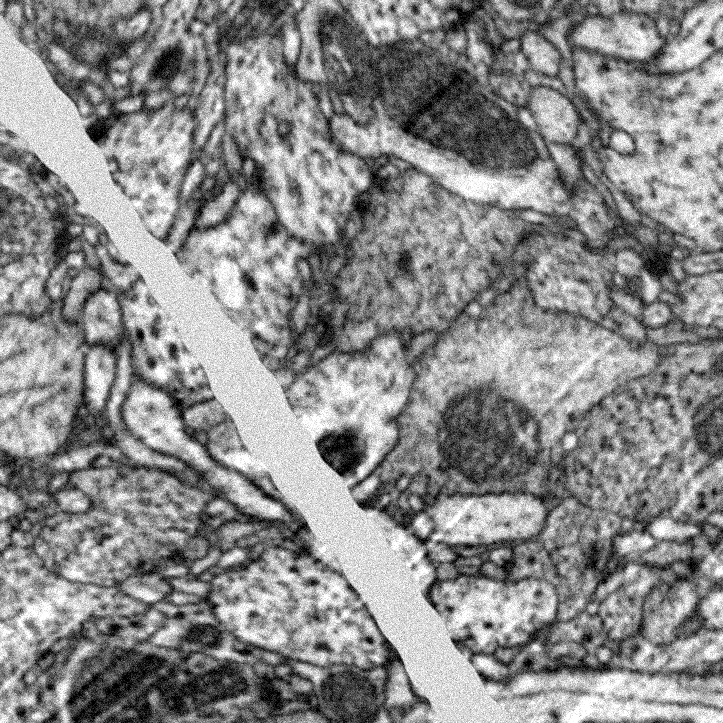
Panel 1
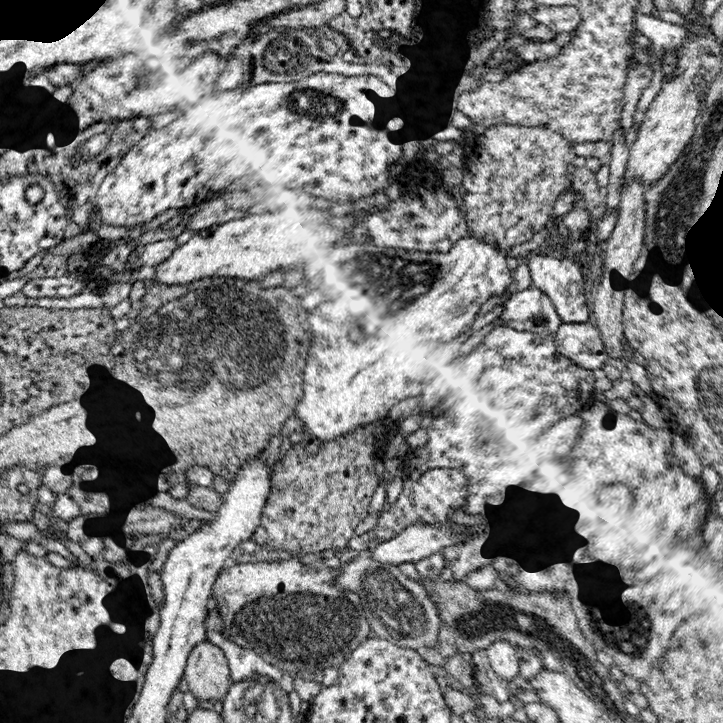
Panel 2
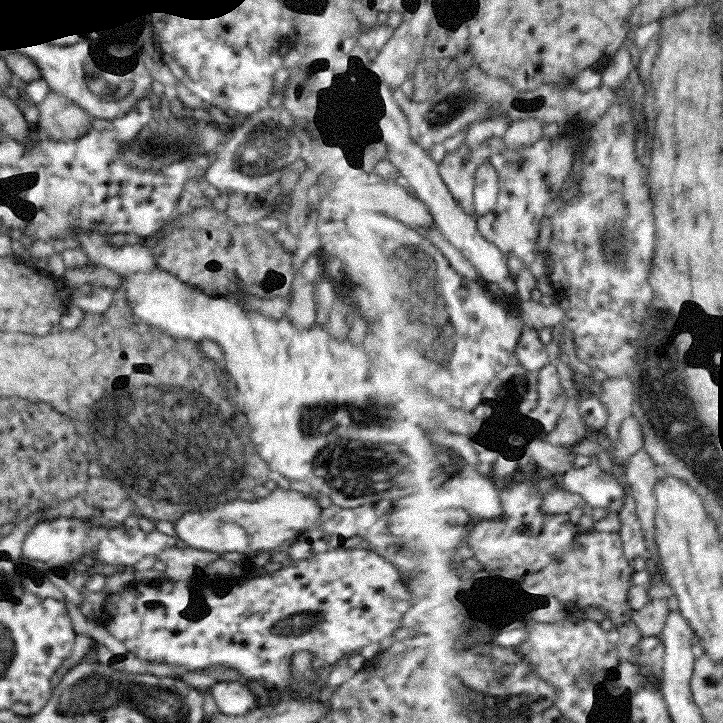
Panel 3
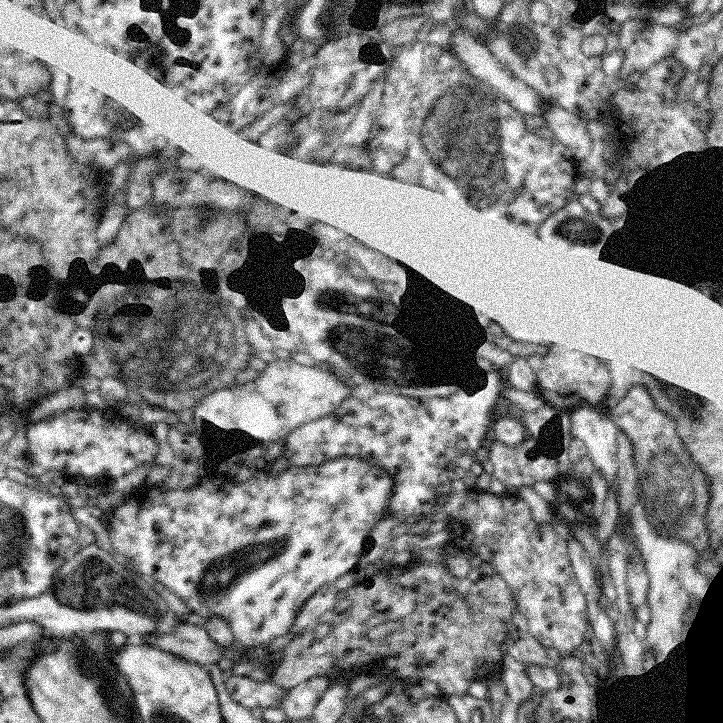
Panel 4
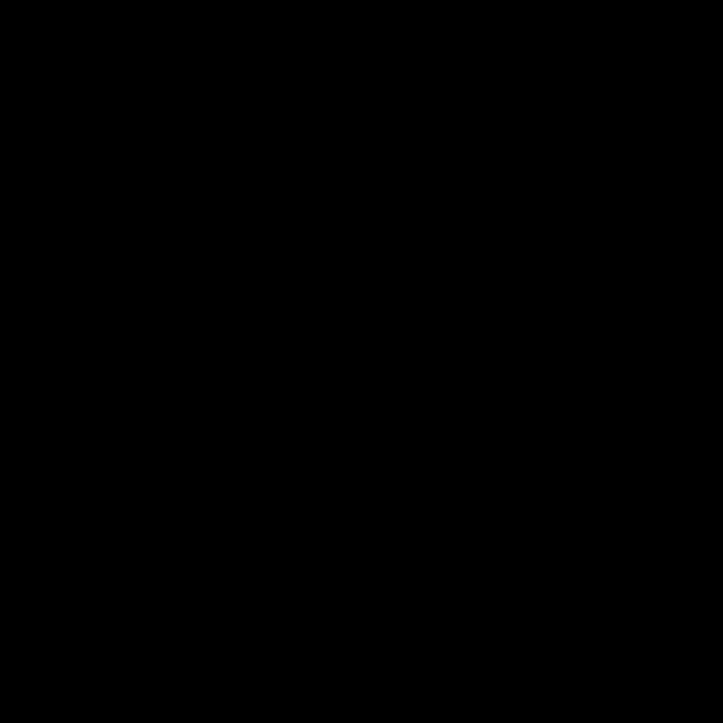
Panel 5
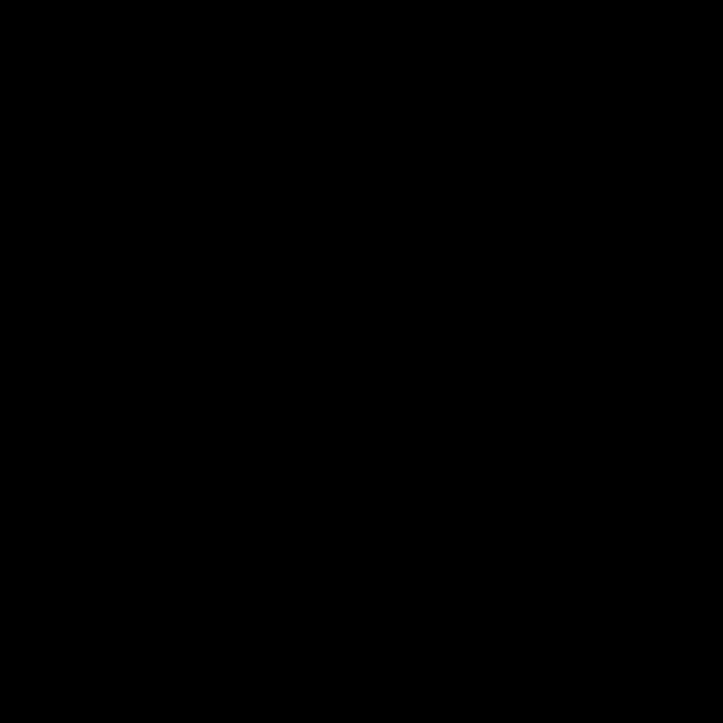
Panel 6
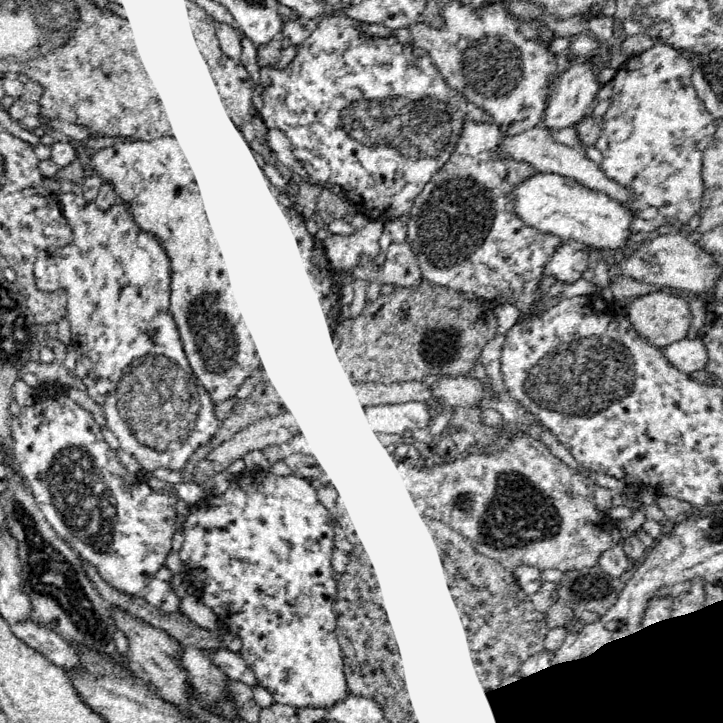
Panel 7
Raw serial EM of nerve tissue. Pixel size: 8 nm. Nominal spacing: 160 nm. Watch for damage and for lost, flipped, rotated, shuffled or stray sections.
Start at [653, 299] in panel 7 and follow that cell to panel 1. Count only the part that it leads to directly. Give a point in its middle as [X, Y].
[554, 113]

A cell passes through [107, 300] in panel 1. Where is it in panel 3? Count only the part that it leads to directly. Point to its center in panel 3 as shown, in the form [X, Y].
[530, 352]

